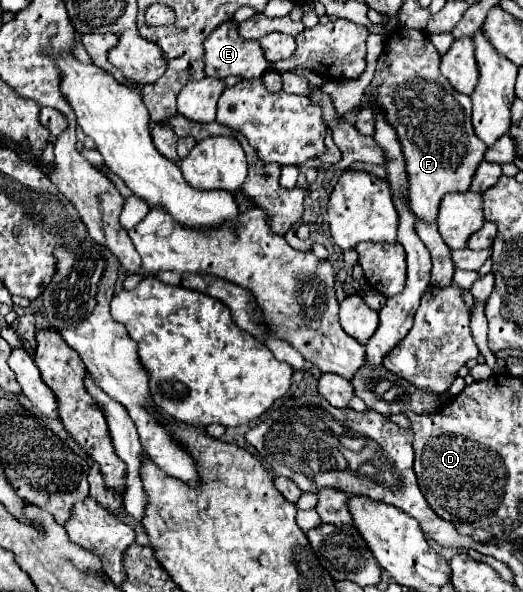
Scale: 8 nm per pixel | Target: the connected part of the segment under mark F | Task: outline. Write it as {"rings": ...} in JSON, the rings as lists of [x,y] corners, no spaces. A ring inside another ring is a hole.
{"rings":[[[396,26],[384,40],[384,50],[378,56],[374,80],[368,84],[362,96],[362,108],[380,108],[388,124],[396,130],[402,144],[406,172],[408,172],[408,198],[410,208],[420,220],[436,220],[440,200],[448,192],[464,192],[470,188],[472,176],[484,158],[486,146],[478,140],[470,124],[470,96],[456,92],[450,82],[440,74],[440,54],[430,42],[430,34],[424,30],[412,30]]]}

